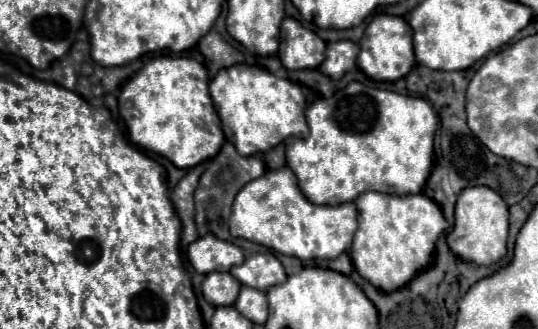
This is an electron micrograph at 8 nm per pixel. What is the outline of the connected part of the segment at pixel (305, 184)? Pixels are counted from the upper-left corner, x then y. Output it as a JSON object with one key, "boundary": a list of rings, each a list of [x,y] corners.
{"boundary":[[[352,81],[330,99],[318,99],[306,109],[310,135],[306,139],[286,141],[286,165],[298,177],[304,197],[316,205],[340,205],[354,201],[364,191],[380,191],[390,195],[422,193],[432,169],[434,133],[438,127],[432,105],[422,97],[398,95],[394,91],[372,89]]]}

